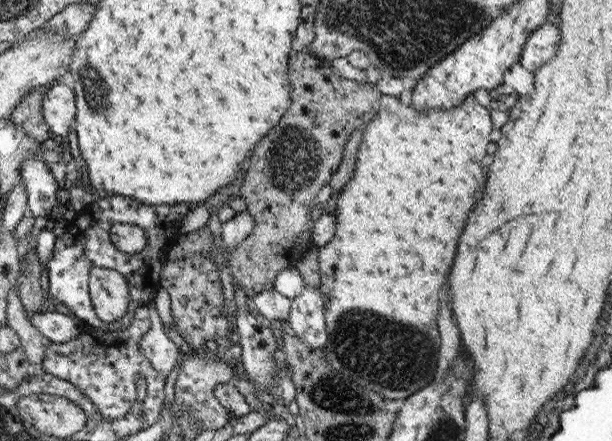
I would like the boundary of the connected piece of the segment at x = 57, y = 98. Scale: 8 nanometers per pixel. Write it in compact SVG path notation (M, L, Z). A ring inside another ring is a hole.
M53 84L42 100L43 117L56 135L66 136L76 119L76 99L72 84Z

